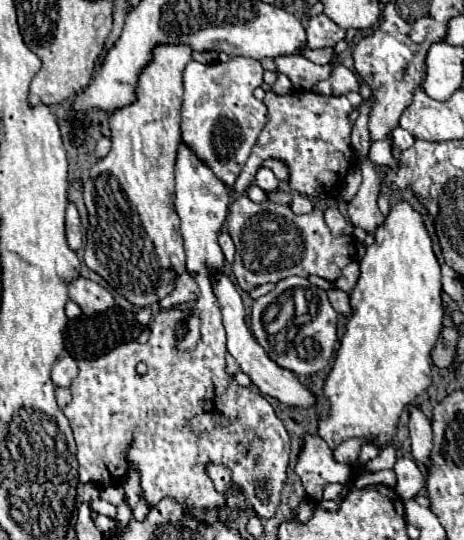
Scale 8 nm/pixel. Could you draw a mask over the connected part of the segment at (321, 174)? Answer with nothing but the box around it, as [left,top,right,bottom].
[229,92,361,198]

